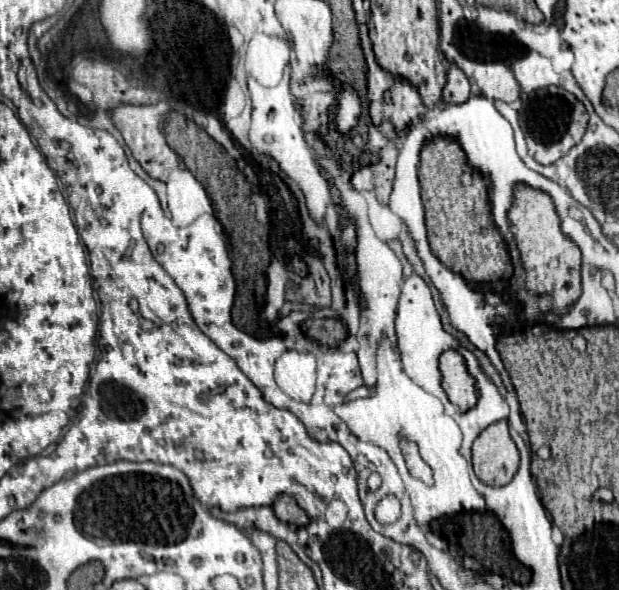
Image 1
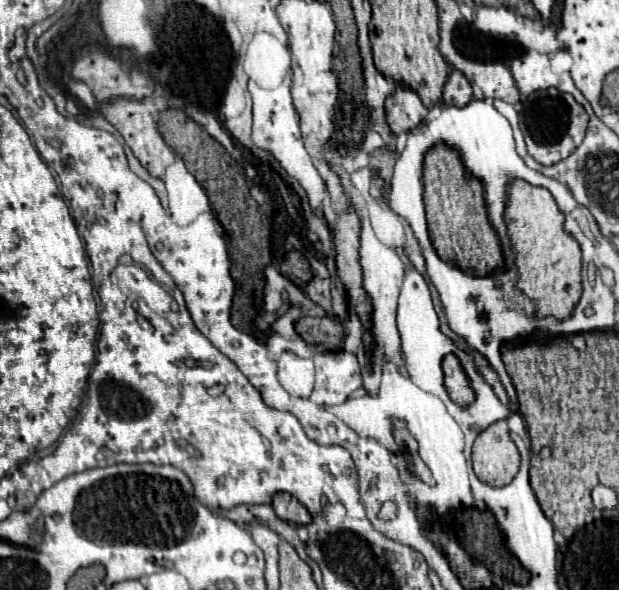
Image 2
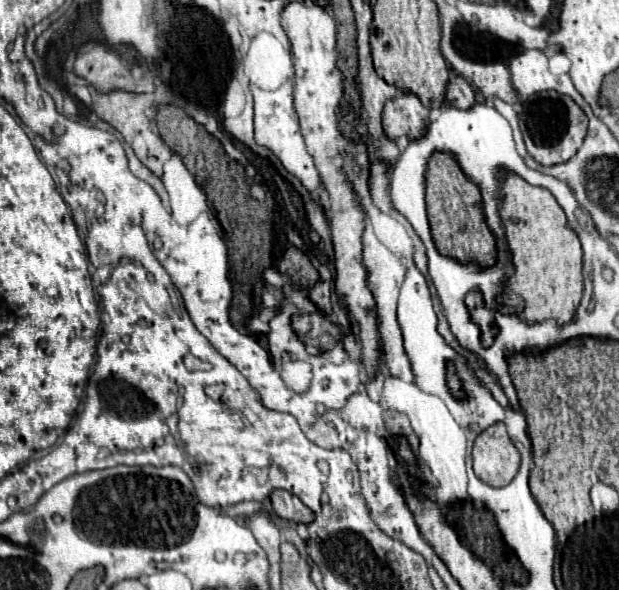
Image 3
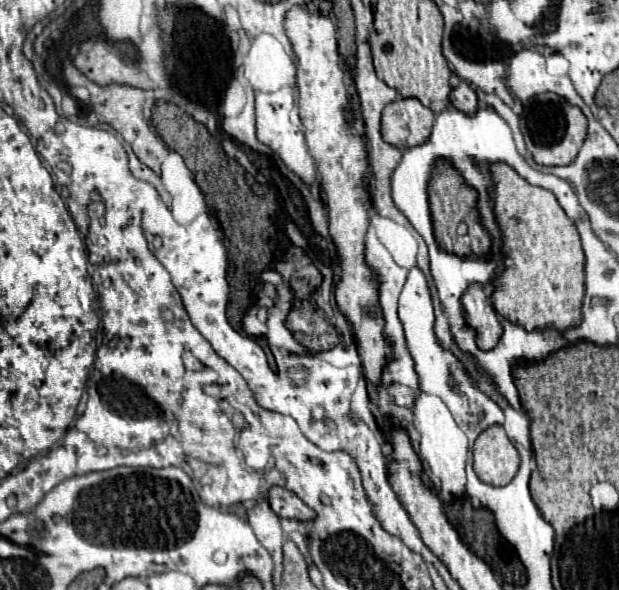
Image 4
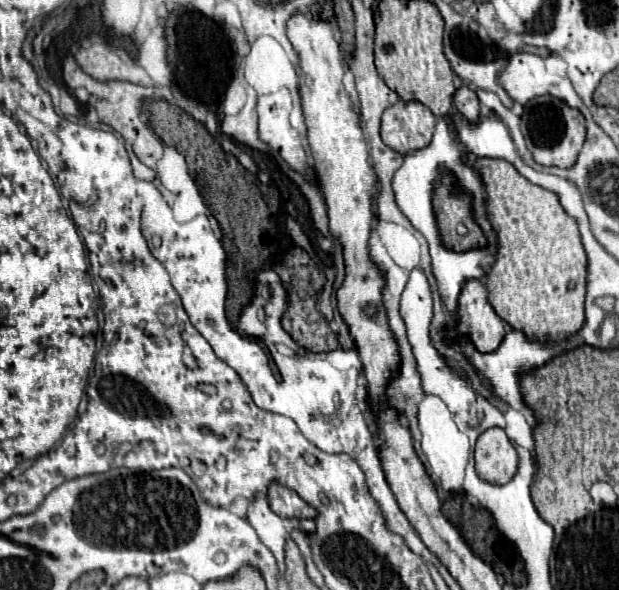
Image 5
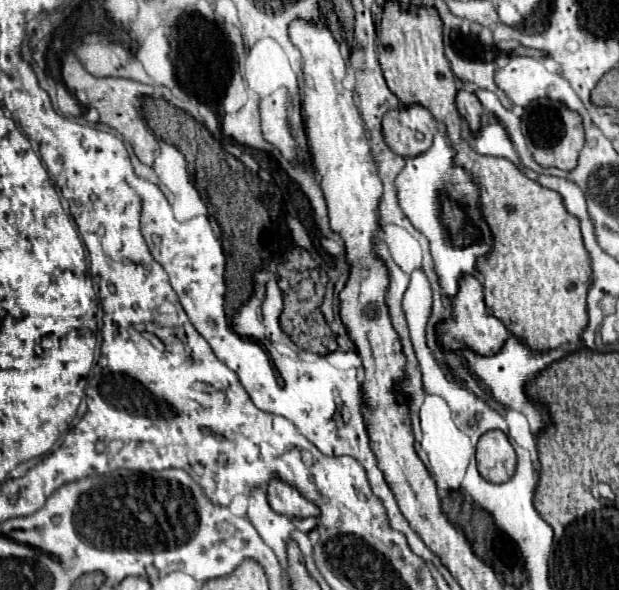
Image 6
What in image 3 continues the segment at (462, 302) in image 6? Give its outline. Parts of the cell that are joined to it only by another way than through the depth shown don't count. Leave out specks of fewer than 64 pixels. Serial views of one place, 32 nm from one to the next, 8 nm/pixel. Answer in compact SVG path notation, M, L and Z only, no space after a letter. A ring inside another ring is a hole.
M474 292L466 296L466 304L470 304L470 312L474 312L474 320L482 324L482 332L486 332L486 336L482 336L482 344L486 344L488 348L490 344L494 344L494 340L490 340L490 336L494 336L494 328L490 328L490 320L494 320L494 312L490 312L490 308L482 304L482 296L474 296Z

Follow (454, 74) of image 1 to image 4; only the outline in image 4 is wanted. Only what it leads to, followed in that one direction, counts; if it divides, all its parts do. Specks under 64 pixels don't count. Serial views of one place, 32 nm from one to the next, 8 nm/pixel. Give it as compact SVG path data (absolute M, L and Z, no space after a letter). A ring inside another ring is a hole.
M460 82L460 84L450 92L450 102L452 102L452 106L458 108L460 112L474 112L474 108L478 108L476 92L474 92L466 82Z

